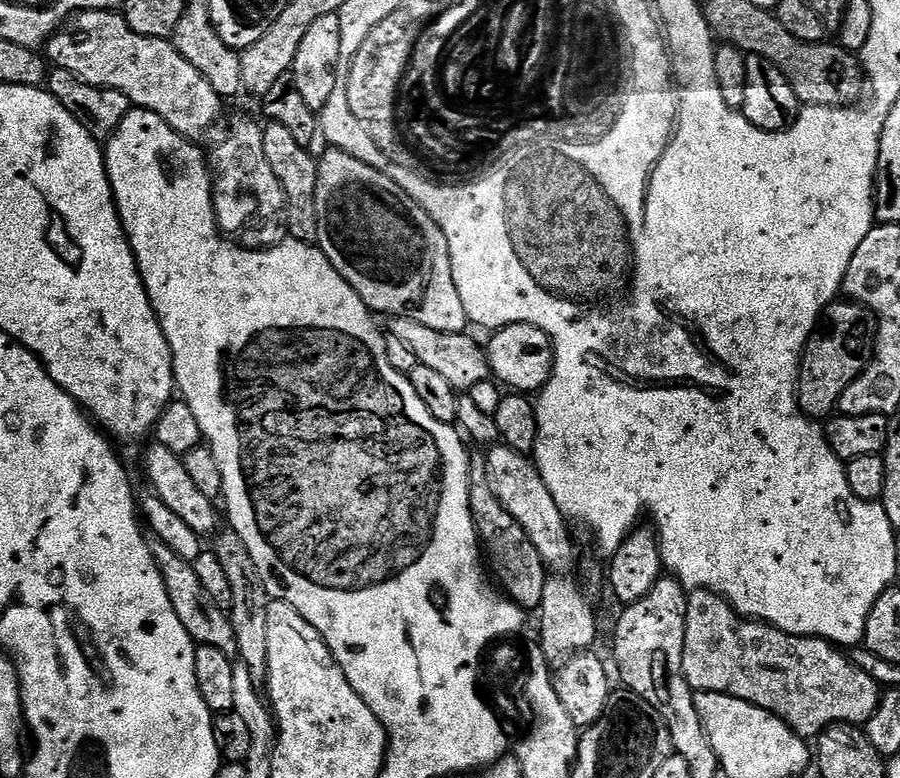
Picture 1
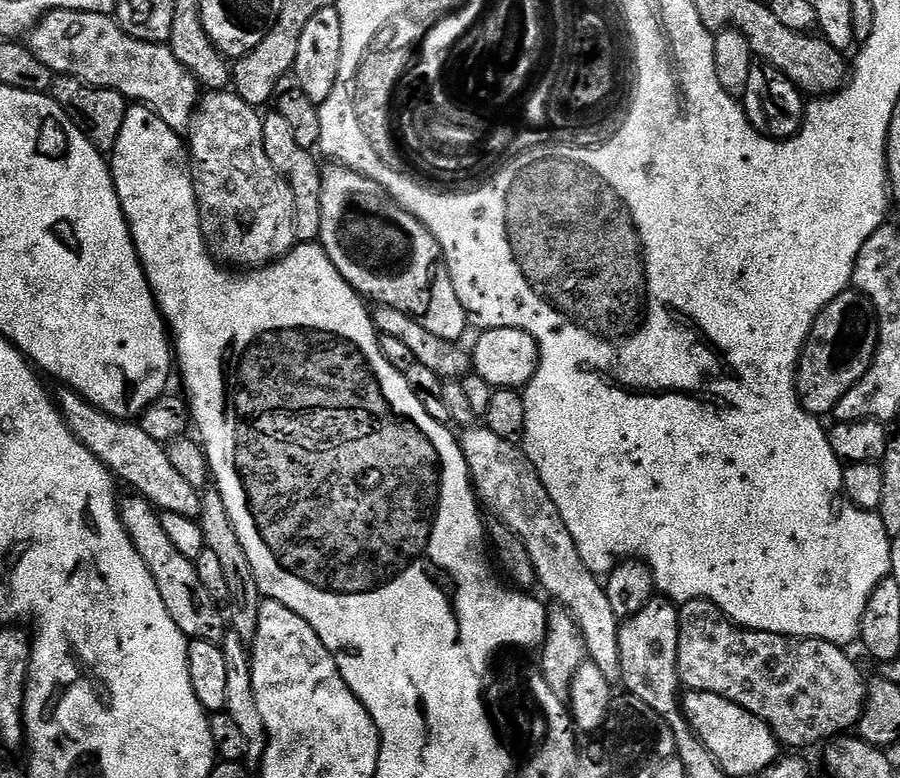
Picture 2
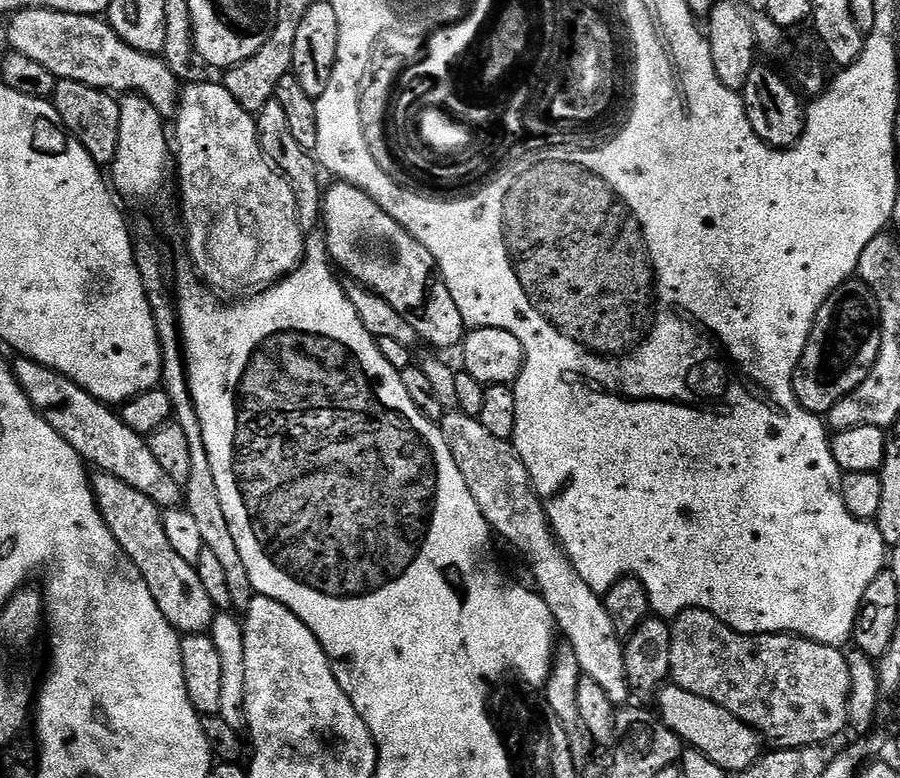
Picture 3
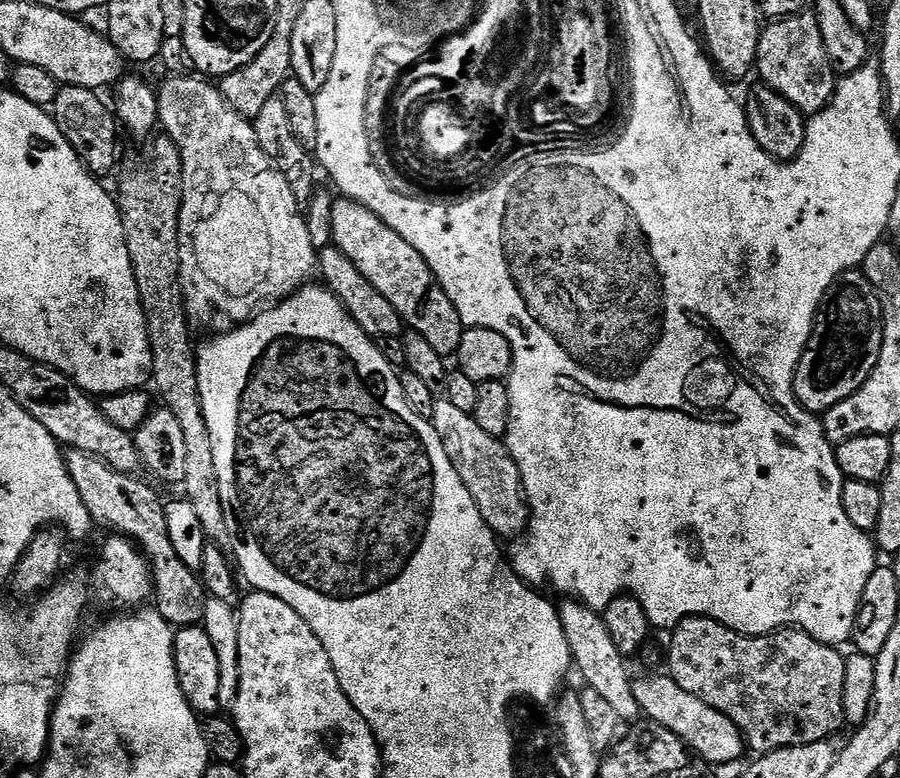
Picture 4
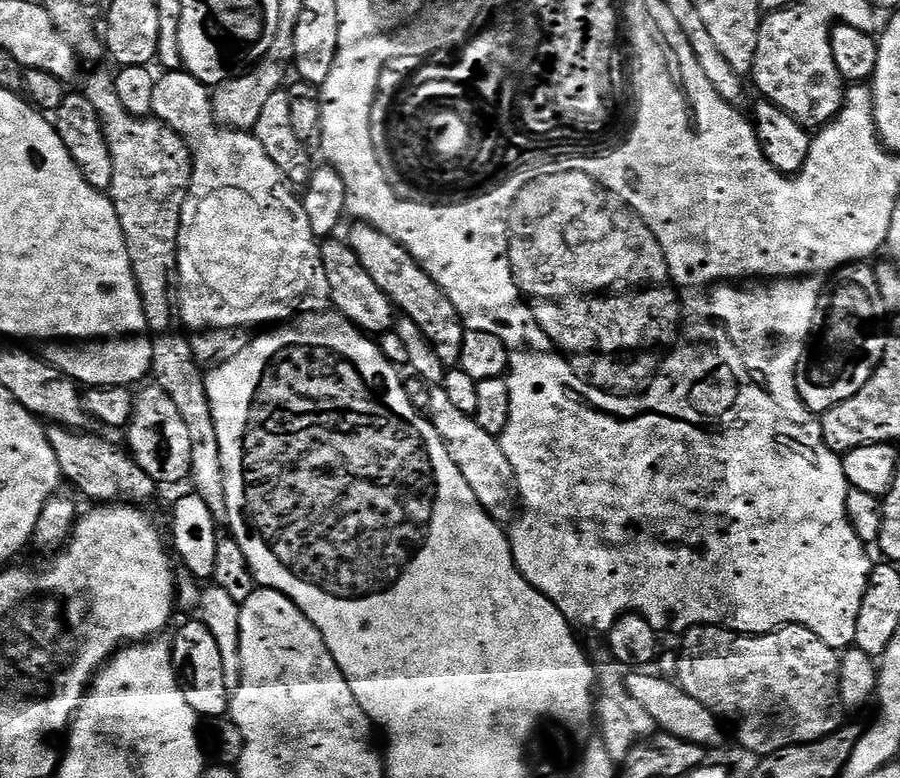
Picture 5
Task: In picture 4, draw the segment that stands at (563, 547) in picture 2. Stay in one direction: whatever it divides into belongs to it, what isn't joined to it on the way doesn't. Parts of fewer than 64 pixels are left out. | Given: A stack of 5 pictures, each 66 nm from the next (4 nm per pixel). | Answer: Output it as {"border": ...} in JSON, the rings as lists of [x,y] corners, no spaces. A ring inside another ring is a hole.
{"border":[[[447,398],[435,401],[430,419],[434,430],[442,438],[442,446],[446,446],[446,454],[450,458],[450,462],[454,462],[454,470],[458,470],[458,478],[462,478],[466,490],[470,490],[485,522],[492,527],[492,531],[496,533],[497,537],[519,537],[527,529],[530,513],[528,501],[524,495],[524,483],[514,458],[508,453],[507,443],[503,439],[486,434],[486,430],[482,430],[482,426],[478,426],[478,422],[470,412],[458,410],[458,406],[454,406],[454,402],[450,402]],[[568,598],[559,605],[560,621],[566,634],[566,642],[572,651],[575,671],[584,675],[584,684],[598,690],[598,694],[606,703],[622,714],[622,718],[629,722],[641,719],[642,713],[638,706],[638,698],[632,693],[633,677],[628,676],[629,661],[622,654],[618,654],[618,646],[614,646],[614,638],[606,628],[603,615],[597,609],[588,608],[575,598]]]}

